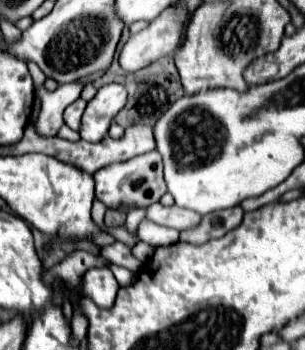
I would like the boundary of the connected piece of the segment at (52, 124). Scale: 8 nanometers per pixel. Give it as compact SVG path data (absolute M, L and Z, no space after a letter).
M67 83L59 85L55 91L47 91L45 85L39 85L37 97L41 99L41 113L35 121L35 131L37 135L43 137L55 137L59 133L59 127L63 125L63 111L67 105L71 105L83 89L83 83Z

